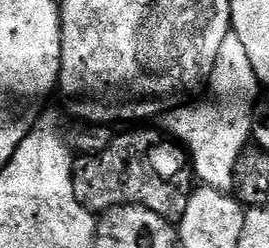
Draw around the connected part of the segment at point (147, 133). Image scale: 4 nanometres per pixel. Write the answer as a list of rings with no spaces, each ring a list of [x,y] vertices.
[[[131,127],[128,133],[112,136],[111,142],[103,151],[99,154],[93,154],[91,156],[80,156],[78,160],[74,162],[71,174],[73,175],[73,195],[77,199],[77,203],[81,203],[81,207],[85,207],[88,213],[92,215],[102,215],[107,212],[108,209],[116,209],[118,205],[136,205],[137,207],[145,207],[149,211],[153,211],[157,215],[161,215],[161,219],[170,221],[172,223],[178,223],[182,221],[185,215],[185,207],[189,207],[189,199],[193,192],[193,170],[191,168],[191,162],[189,160],[189,154],[182,145],[176,143],[170,136],[158,133],[155,129],[135,129],[139,127]]]

